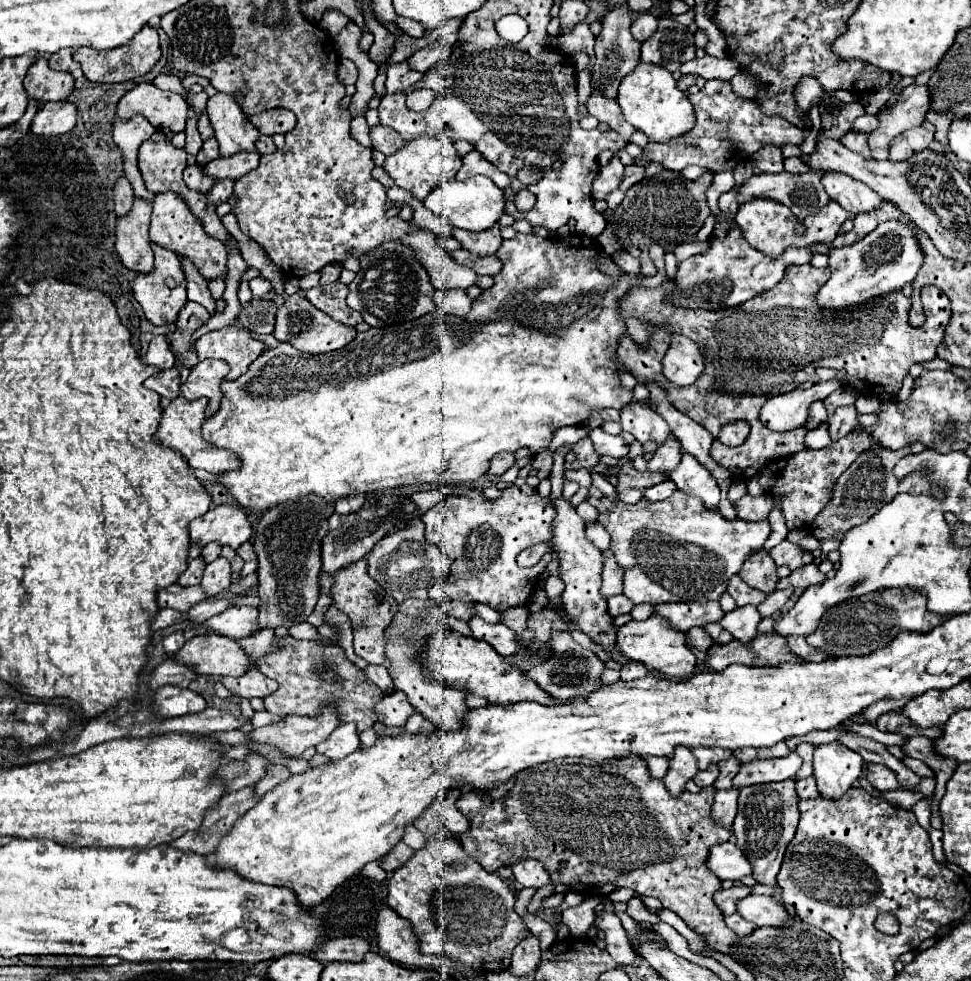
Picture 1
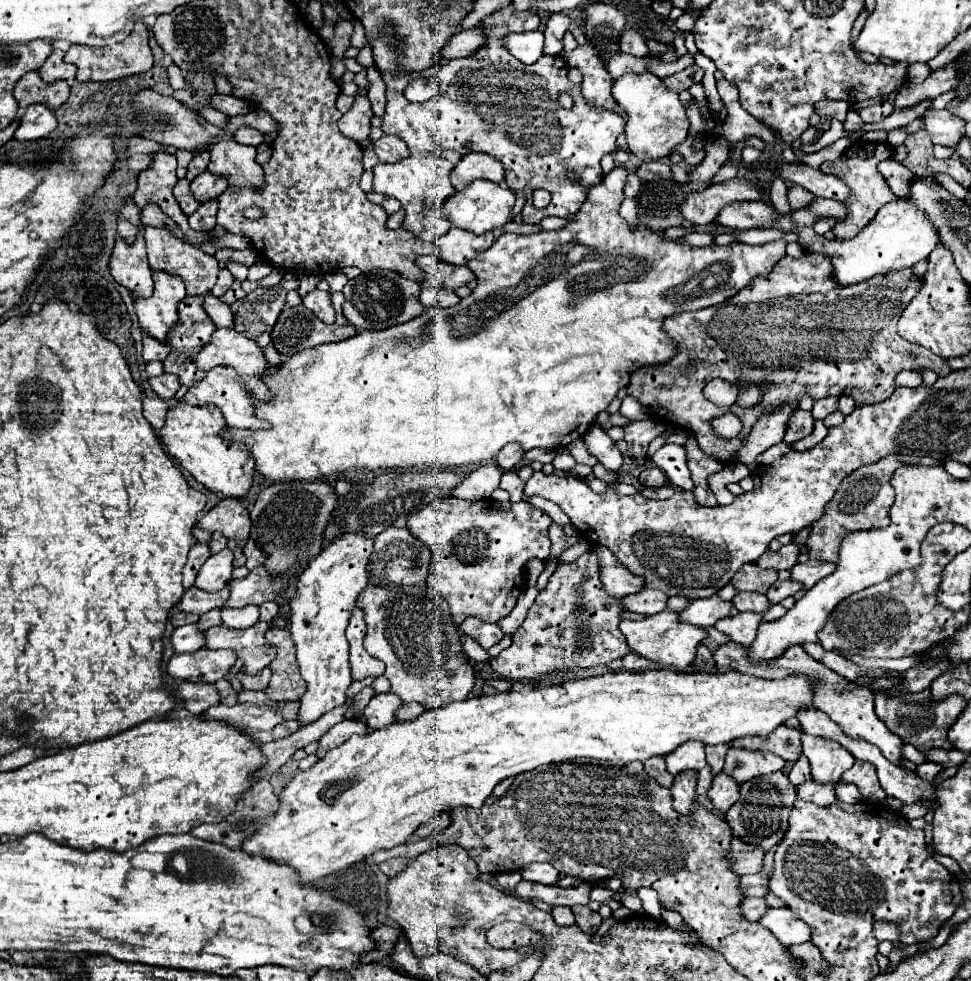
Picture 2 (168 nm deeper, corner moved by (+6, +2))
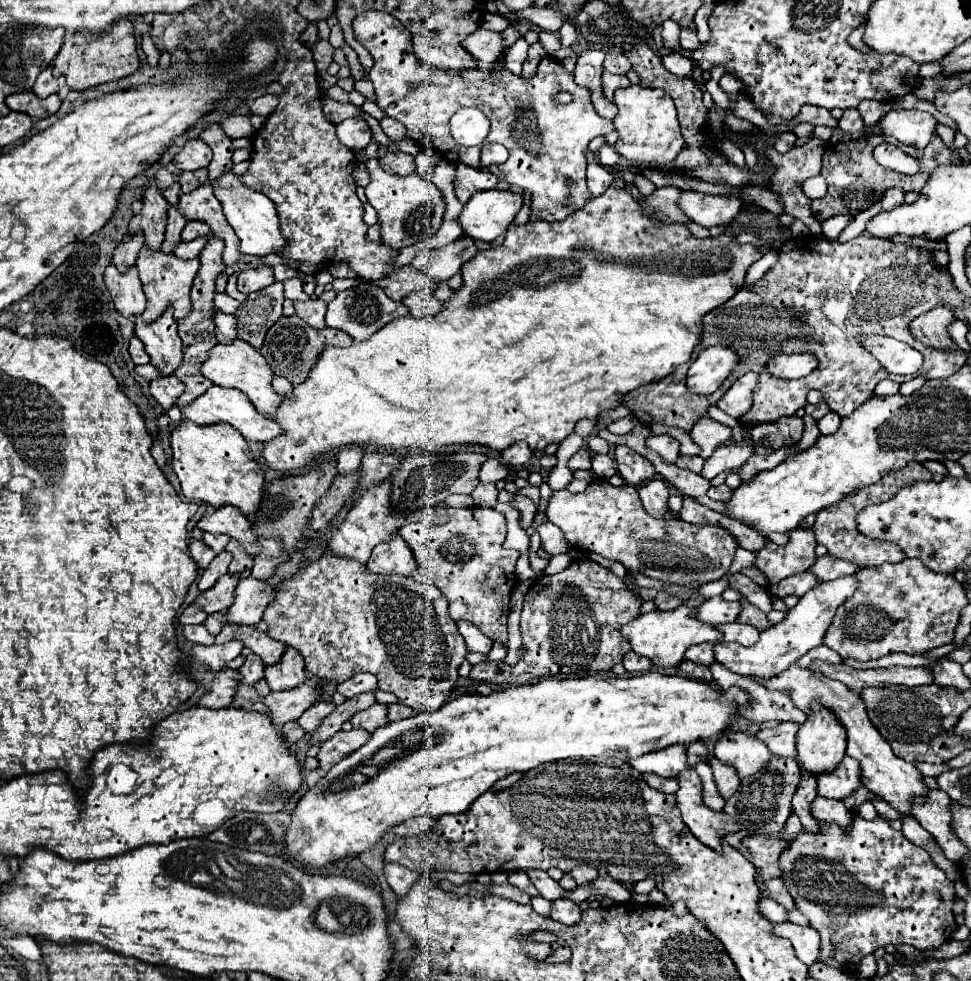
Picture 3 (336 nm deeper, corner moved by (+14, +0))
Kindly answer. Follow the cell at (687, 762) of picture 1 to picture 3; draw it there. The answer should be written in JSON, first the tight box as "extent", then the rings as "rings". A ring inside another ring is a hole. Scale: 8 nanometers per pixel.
{"extent":[677,767,739,851],"rings":[[[687,767],[679,777],[679,791],[677,795],[677,809],[681,811],[683,823],[689,827],[689,831],[707,847],[721,851],[721,839],[731,833],[739,831],[739,825],[733,817],[725,813],[715,813],[707,809],[701,801],[701,781],[695,769]]]}

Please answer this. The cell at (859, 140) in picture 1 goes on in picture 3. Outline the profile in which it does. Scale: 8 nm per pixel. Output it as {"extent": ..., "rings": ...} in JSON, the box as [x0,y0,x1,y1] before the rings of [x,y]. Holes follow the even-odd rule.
{"extent":[839,109,863,133],"rings":[[[849,109],[843,113],[843,117],[839,119],[839,127],[845,131],[845,133],[859,133],[863,131],[863,119],[859,117],[859,111],[857,109]]]}

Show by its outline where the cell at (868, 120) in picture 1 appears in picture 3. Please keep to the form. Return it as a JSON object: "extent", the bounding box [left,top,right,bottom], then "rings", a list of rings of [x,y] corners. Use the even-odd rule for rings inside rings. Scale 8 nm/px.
{"extent":[857,101,891,125],"rings":[[[861,101],[857,111],[861,113],[861,119],[865,121],[865,125],[877,125],[879,119],[883,115],[887,115],[887,111],[891,109],[889,101],[883,101],[883,109],[881,109],[881,101]]]}

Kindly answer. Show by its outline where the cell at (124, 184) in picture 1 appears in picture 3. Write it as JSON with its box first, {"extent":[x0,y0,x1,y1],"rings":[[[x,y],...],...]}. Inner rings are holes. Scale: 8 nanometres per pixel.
{"extent":[113,233,145,271],"rings":[[[135,233],[133,237],[129,237],[129,241],[123,241],[123,243],[117,245],[117,249],[113,253],[113,263],[117,265],[119,271],[127,271],[131,265],[135,265],[137,253],[139,253],[143,243],[145,243],[143,235]]]}

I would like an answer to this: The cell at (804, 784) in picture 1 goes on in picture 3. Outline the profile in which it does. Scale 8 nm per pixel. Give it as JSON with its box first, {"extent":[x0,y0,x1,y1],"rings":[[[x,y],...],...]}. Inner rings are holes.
{"extent":[813,795,851,827],"rings":[[[817,795],[817,799],[813,799],[813,817],[821,819],[821,821],[829,821],[829,823],[837,823],[841,827],[849,827],[849,819],[851,819],[851,811],[843,805],[843,801],[839,799],[825,799],[821,795]]]}

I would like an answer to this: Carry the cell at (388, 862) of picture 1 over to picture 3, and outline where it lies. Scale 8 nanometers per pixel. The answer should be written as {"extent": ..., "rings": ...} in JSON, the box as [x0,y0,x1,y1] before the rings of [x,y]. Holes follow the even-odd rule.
{"extent":[385,863,417,897],"rings":[[[385,863],[385,879],[389,887],[397,893],[397,897],[403,897],[409,891],[411,883],[415,883],[417,873],[399,863]]]}

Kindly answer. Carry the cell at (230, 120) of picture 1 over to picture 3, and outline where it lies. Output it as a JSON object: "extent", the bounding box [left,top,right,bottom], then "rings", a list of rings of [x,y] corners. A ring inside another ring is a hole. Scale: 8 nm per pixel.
{"extent":[209,171,285,257],"rings":[[[225,171],[219,179],[209,179],[209,183],[213,187],[213,195],[223,205],[229,225],[235,229],[237,237],[241,239],[241,247],[239,247],[241,253],[261,257],[285,247],[285,239],[281,237],[281,231],[279,231],[279,217],[277,217],[275,205],[273,201],[267,199],[267,195],[245,187],[245,183],[241,183],[241,177],[233,171]]]}

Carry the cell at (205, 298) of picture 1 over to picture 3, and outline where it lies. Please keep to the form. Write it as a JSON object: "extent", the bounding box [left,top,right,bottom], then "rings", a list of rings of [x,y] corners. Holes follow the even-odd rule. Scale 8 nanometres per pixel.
{"extent":[213,311,237,343],"rings":[[[215,311],[213,315],[213,323],[215,323],[215,335],[221,343],[229,343],[237,337],[237,321],[233,315],[227,315],[223,311]]]}

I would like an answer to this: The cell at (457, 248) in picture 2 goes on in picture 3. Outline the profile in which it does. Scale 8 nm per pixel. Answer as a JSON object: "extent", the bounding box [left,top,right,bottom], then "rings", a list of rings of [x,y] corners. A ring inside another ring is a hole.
{"extent":[411,235,477,281],"rings":[[[463,235],[457,241],[439,247],[439,249],[423,249],[411,265],[423,271],[433,281],[447,281],[451,275],[455,275],[461,265],[477,255],[477,245],[471,237]]]}

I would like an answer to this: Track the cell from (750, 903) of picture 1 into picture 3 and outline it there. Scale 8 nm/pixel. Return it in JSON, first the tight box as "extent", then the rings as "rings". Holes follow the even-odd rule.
{"extent":[773,923,819,965],"rings":[[[775,923],[773,925],[775,937],[785,937],[793,943],[797,957],[805,965],[813,965],[819,957],[819,933],[813,927],[801,927],[795,923]]]}

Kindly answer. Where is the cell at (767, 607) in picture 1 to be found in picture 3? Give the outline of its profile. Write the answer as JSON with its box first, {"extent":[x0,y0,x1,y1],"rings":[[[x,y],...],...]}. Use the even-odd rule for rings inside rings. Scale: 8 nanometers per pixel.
{"extent":[769,573,819,599],"rings":[[[797,573],[797,575],[793,575],[793,577],[783,579],[783,581],[777,583],[777,585],[769,585],[769,591],[771,591],[773,597],[779,597],[779,599],[783,599],[783,597],[787,597],[787,595],[797,595],[797,597],[801,597],[801,595],[805,595],[811,587],[815,587],[817,583],[819,583],[819,581],[817,581],[811,573]]]}

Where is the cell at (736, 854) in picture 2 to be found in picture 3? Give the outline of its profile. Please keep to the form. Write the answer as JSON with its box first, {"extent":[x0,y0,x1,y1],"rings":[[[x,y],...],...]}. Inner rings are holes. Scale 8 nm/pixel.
{"extent":[743,833,793,879],"rings":[[[783,833],[777,835],[751,835],[743,839],[743,847],[751,853],[751,863],[755,865],[757,877],[761,879],[775,879],[781,875],[777,867],[777,859],[785,847],[789,847],[793,837],[785,837]]]}

